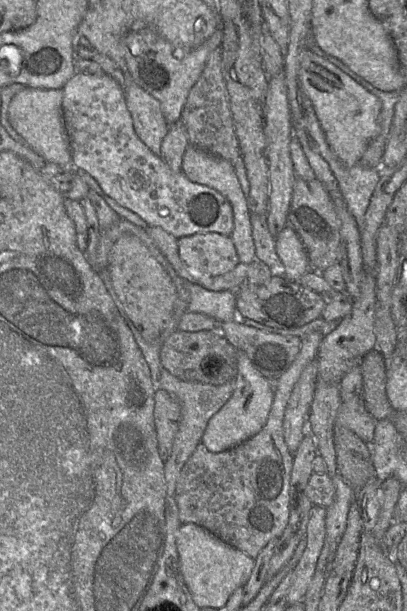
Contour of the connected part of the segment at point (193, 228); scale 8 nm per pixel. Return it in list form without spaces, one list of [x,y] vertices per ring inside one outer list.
[[[75,73],[62,91],[62,112],[71,145],[71,162],[76,168],[89,173],[106,195],[137,214],[148,226],[160,227],[177,239],[197,233],[231,235],[234,228],[231,204],[217,190],[190,181],[183,171],[173,172],[160,155],[154,154],[140,140],[126,105],[123,87],[114,78],[106,73]]]

